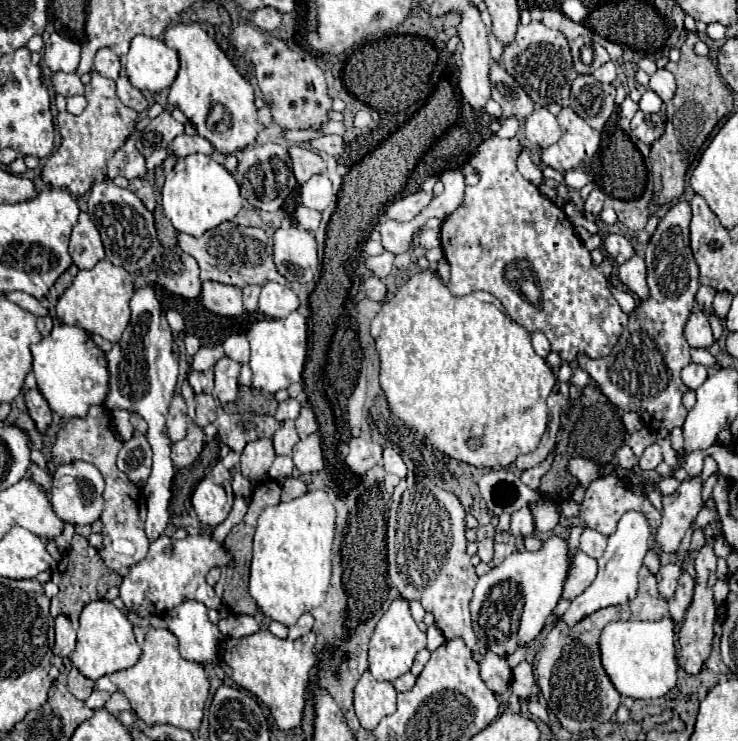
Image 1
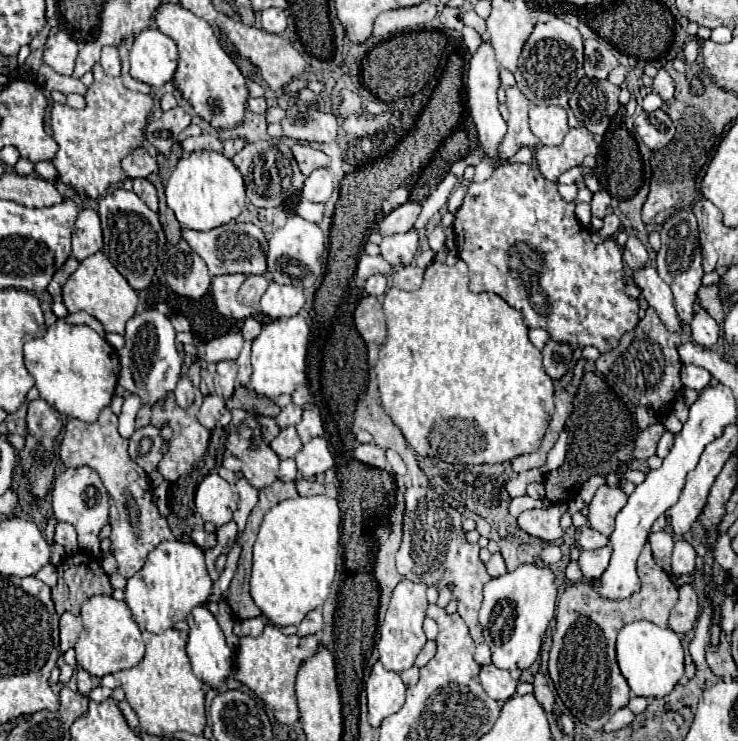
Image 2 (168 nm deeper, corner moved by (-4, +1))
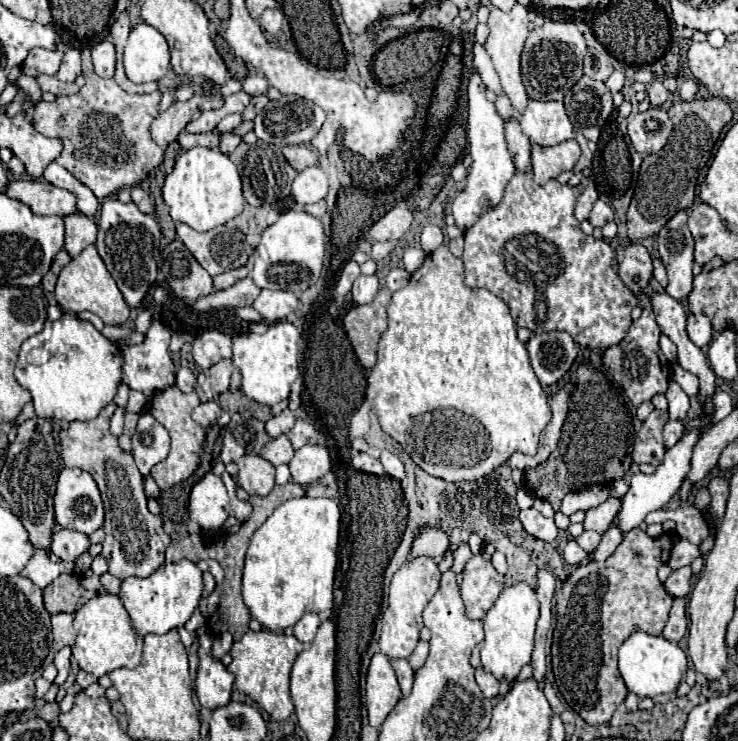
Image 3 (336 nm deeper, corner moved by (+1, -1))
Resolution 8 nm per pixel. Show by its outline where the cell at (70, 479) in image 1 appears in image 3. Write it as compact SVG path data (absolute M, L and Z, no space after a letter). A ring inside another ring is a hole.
M63 468L55 492L55 520L63 528L93 534L103 526L103 500L93 476L81 468Z

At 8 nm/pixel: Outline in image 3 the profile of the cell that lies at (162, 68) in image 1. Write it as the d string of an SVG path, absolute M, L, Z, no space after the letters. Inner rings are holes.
M139 22L131 28L125 46L125 72L131 82L161 80L169 70L167 40L153 26Z

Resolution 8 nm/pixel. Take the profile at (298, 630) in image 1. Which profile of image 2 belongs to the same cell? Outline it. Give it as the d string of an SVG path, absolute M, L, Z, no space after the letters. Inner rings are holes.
M312 610L300 622L296 636L308 636L308 634L320 634L320 632L322 632L322 614L320 610Z

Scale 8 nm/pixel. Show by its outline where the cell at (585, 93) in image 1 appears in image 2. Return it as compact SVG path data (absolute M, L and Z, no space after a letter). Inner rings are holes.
M584 76L570 98L570 108L578 122L592 134L604 134L612 116L618 110L620 88L608 80L596 80Z

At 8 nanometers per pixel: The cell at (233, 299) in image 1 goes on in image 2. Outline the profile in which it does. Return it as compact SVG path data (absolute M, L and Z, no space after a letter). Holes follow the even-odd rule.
M228 274L228 276L214 276L212 278L212 298L216 302L216 310L226 318L244 320L254 314L252 306L244 306L236 300L236 294L246 280L244 274Z

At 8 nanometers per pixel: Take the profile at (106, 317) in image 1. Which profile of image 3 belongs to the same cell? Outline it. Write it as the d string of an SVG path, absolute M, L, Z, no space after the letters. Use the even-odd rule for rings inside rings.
M95 246L85 248L79 256L75 256L59 274L57 286L55 286L55 298L61 304L63 312L93 312L97 314L107 326L117 326L127 322L129 318L129 308L127 302L123 300L123 294L119 292L115 280L107 272L101 256L97 254Z

